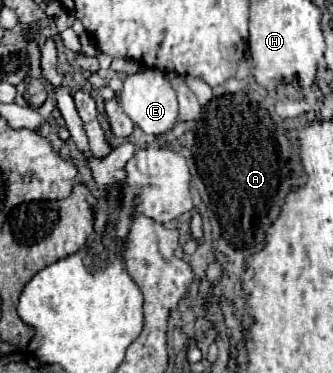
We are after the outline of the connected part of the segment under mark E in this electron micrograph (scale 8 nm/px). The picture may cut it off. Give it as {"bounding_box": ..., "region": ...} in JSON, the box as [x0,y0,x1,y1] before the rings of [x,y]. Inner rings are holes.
{"bounding_box":[120,69,178,135],"region":[[[146,69],[142,73],[128,75],[122,89],[122,103],[120,107],[124,113],[146,133],[146,135],[160,135],[170,131],[178,121],[178,101],[176,91],[168,83],[166,75],[158,69]]]}

